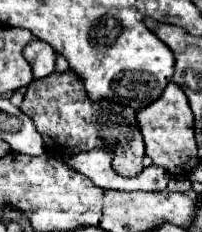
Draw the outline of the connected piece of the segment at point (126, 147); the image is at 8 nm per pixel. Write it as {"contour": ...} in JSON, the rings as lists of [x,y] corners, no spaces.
{"contour":[[[72,71],[52,73],[50,77],[32,81],[20,111],[34,121],[36,131],[44,139],[46,153],[50,155],[62,153],[58,157],[70,157],[94,147],[110,147],[116,153],[112,167],[118,175],[136,177],[144,169],[144,141],[136,125],[136,113],[110,101],[90,101],[84,91],[84,83]]]}

